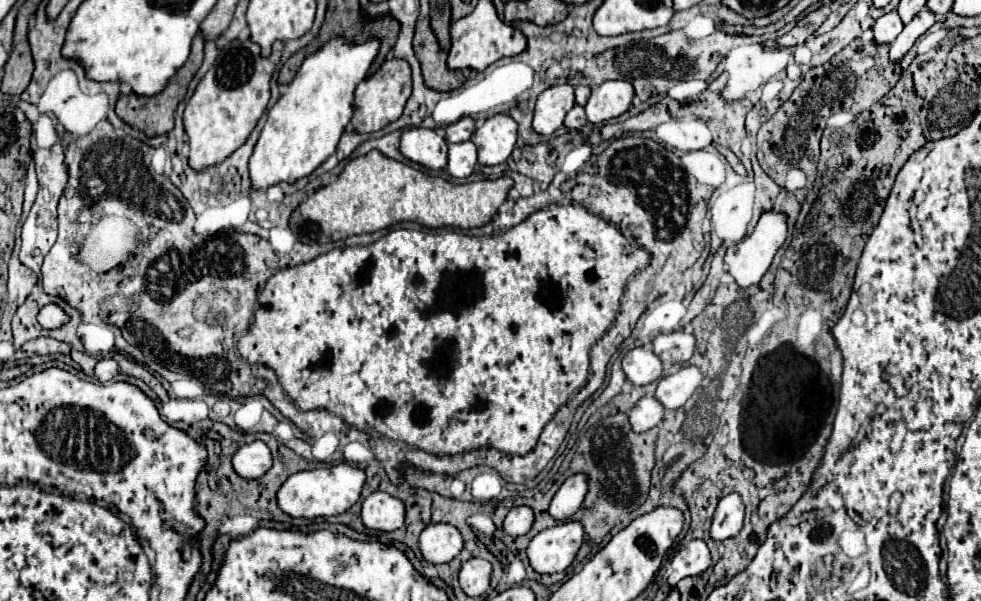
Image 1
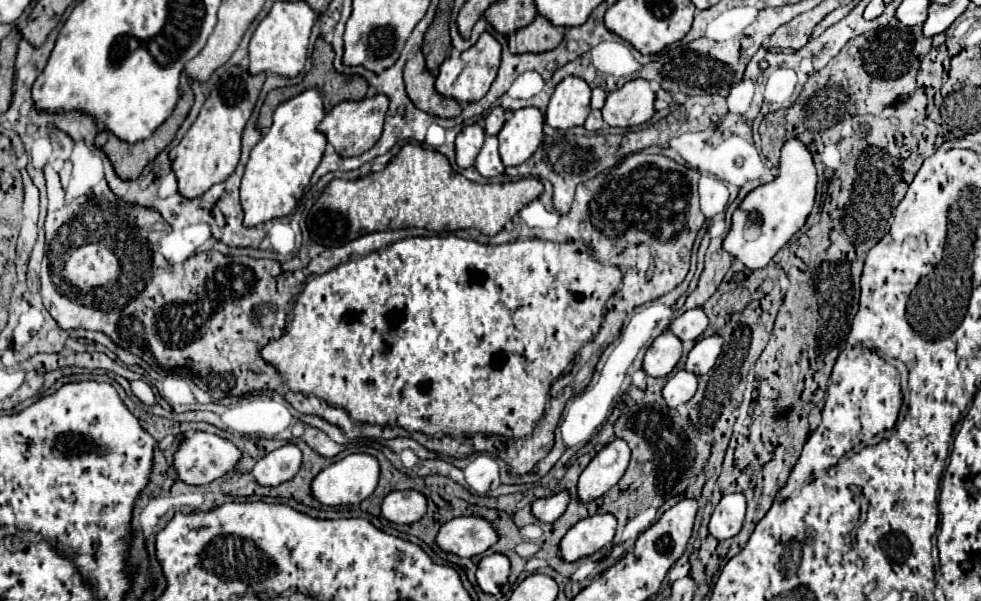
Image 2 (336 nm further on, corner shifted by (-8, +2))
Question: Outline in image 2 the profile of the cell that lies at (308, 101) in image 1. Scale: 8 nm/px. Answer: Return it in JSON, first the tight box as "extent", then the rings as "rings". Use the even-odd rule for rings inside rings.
{"extent":[240,87,328,227],"rings":[[[310,87],[278,105],[272,127],[252,149],[250,161],[244,169],[240,201],[244,209],[246,227],[254,227],[274,217],[288,215],[296,207],[328,145],[326,135],[318,131],[318,125],[324,117],[324,95],[318,87]]]}

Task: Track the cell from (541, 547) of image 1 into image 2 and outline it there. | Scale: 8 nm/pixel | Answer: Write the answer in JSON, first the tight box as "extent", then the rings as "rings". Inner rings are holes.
{"extent":[560,515,616,563],"rings":[[[592,515],[578,521],[566,531],[560,541],[560,555],[564,561],[574,563],[588,557],[612,541],[616,531],[614,515]]]}

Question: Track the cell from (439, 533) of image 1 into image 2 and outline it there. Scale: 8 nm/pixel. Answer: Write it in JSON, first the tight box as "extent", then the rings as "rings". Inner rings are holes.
{"extent":[436,517,498,557],"rings":[[[456,517],[444,523],[436,535],[436,545],[458,557],[474,557],[488,551],[498,541],[494,527],[482,517]]]}

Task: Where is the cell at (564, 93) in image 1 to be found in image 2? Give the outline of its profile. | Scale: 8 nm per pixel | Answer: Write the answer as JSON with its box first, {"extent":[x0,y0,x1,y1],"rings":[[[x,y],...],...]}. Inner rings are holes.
{"extent":[546,77,590,129],"rings":[[[580,77],[562,79],[548,103],[546,123],[554,129],[570,129],[576,125],[584,125],[590,107],[590,87]]]}

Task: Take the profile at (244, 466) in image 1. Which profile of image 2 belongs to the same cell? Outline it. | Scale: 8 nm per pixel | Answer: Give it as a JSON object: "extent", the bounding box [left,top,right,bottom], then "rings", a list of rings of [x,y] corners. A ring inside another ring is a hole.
{"extent":[252,443,302,487],"rings":[[[288,443],[280,449],[268,453],[266,457],[262,457],[254,465],[252,475],[260,485],[276,487],[296,475],[298,467],[300,467],[300,459],[302,459],[302,451],[294,443]]]}

